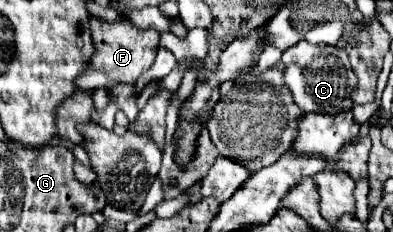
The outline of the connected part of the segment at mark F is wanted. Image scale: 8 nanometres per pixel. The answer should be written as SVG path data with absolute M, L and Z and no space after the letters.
M122 17L114 23L102 21L102 19L90 19L90 33L92 33L92 43L94 43L94 55L88 61L90 69L94 71L104 71L112 77L114 83L136 83L136 79L152 67L160 43L160 33L152 29L138 29L132 25L130 19Z

